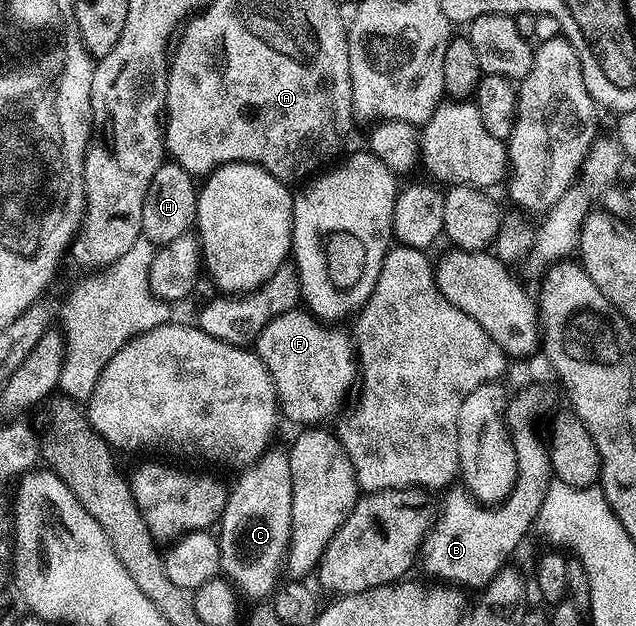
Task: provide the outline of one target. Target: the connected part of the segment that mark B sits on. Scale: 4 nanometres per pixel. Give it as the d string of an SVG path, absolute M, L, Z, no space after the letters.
M535 386L529 387L520 398L512 397L508 401L505 417L511 442L515 446L517 477L511 494L502 504L494 508L471 504L467 518L459 518L454 500L444 500L443 510L441 506L421 551L421 566L423 562L429 573L439 577L436 579L458 584L463 588L483 588L504 569L507 557L522 544L523 537L532 533L535 517L553 480L551 451L546 441L539 442L539 430L535 427L539 422L539 409L542 406L539 390Z

